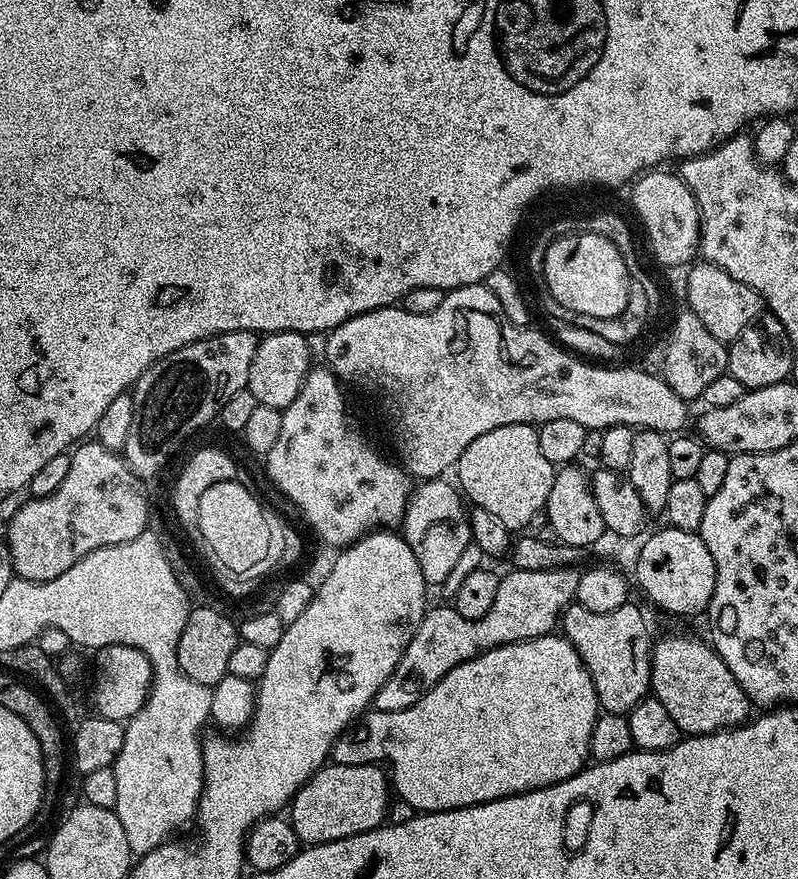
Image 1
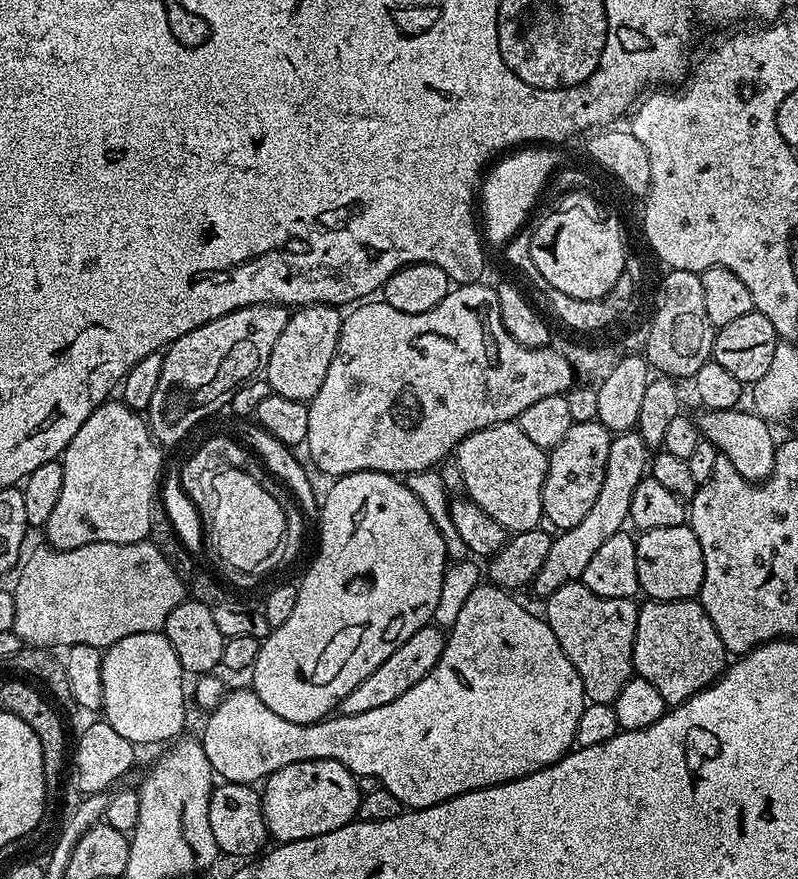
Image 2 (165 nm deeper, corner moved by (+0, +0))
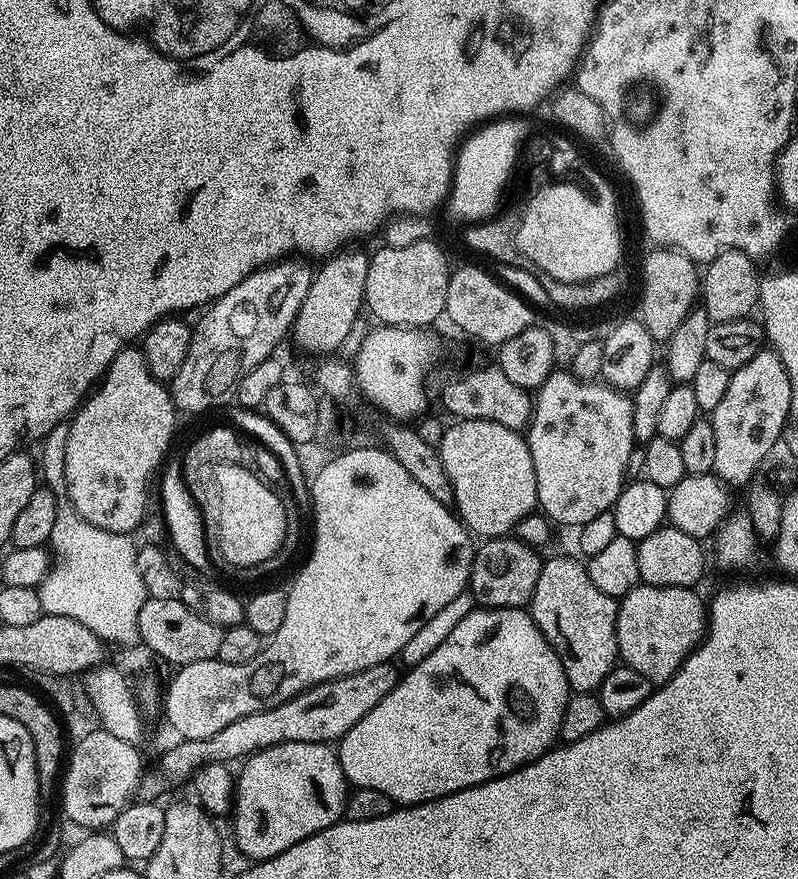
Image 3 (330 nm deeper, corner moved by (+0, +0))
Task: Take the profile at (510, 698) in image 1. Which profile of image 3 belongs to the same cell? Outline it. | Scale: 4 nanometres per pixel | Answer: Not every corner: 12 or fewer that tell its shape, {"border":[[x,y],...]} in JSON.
{"border":[[477,606],[339,740],[400,806],[552,751],[569,695],[524,608]]}

